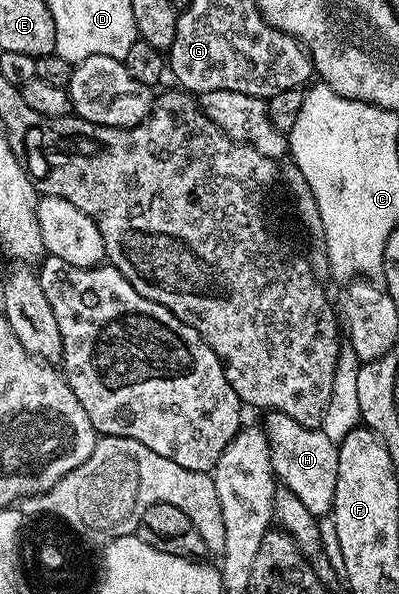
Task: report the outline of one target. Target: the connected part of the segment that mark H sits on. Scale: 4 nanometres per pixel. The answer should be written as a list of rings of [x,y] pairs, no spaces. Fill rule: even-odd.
[[[282,413],[275,415],[272,427],[267,427],[268,447],[272,452],[272,469],[275,477],[310,512],[317,516],[329,513],[334,500],[334,488],[338,484],[338,446],[324,434],[323,429],[303,426],[290,416]]]

